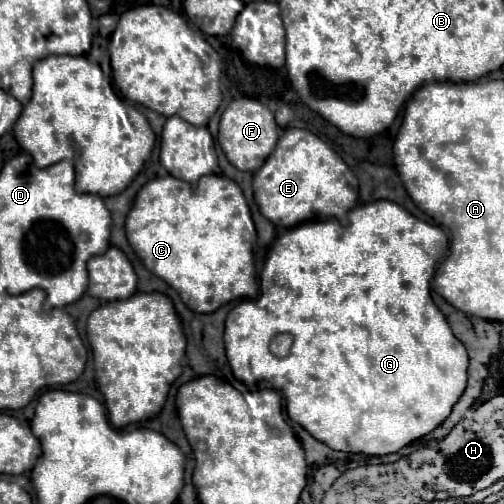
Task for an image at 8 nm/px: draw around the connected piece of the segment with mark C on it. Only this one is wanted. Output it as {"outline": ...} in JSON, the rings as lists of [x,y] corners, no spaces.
{"outline":[[[174,176],[150,180],[136,194],[134,206],[128,212],[126,238],[136,258],[146,266],[146,270],[168,282],[192,312],[210,314],[232,300],[258,296],[252,251],[256,240],[254,222],[250,218],[250,208],[242,190],[234,180],[226,176],[202,176],[196,190],[188,182],[176,180]]]}

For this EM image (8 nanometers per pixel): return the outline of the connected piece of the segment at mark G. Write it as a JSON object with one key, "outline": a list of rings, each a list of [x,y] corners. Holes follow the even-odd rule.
{"outline":[[[376,200],[370,204],[356,206],[346,214],[344,222],[330,218],[330,220],[306,222],[296,228],[290,228],[274,242],[270,258],[264,264],[264,270],[260,274],[260,290],[262,290],[260,296],[256,300],[248,299],[238,302],[226,318],[224,342],[226,342],[226,356],[234,376],[250,387],[261,382],[268,382],[274,390],[282,392],[290,420],[298,422],[316,440],[324,442],[326,446],[334,450],[352,452],[352,454],[368,454],[368,456],[386,456],[430,434],[436,426],[440,426],[448,418],[452,406],[462,396],[466,388],[466,370],[468,370],[468,354],[464,344],[452,334],[444,314],[436,308],[430,296],[430,280],[434,277],[438,260],[445,257],[446,250],[448,250],[448,238],[440,226],[414,218],[408,210],[404,210],[402,206],[390,200]],[[280,332],[288,332],[294,336],[294,346],[290,354],[284,358],[278,358],[268,350],[272,336]]]}

